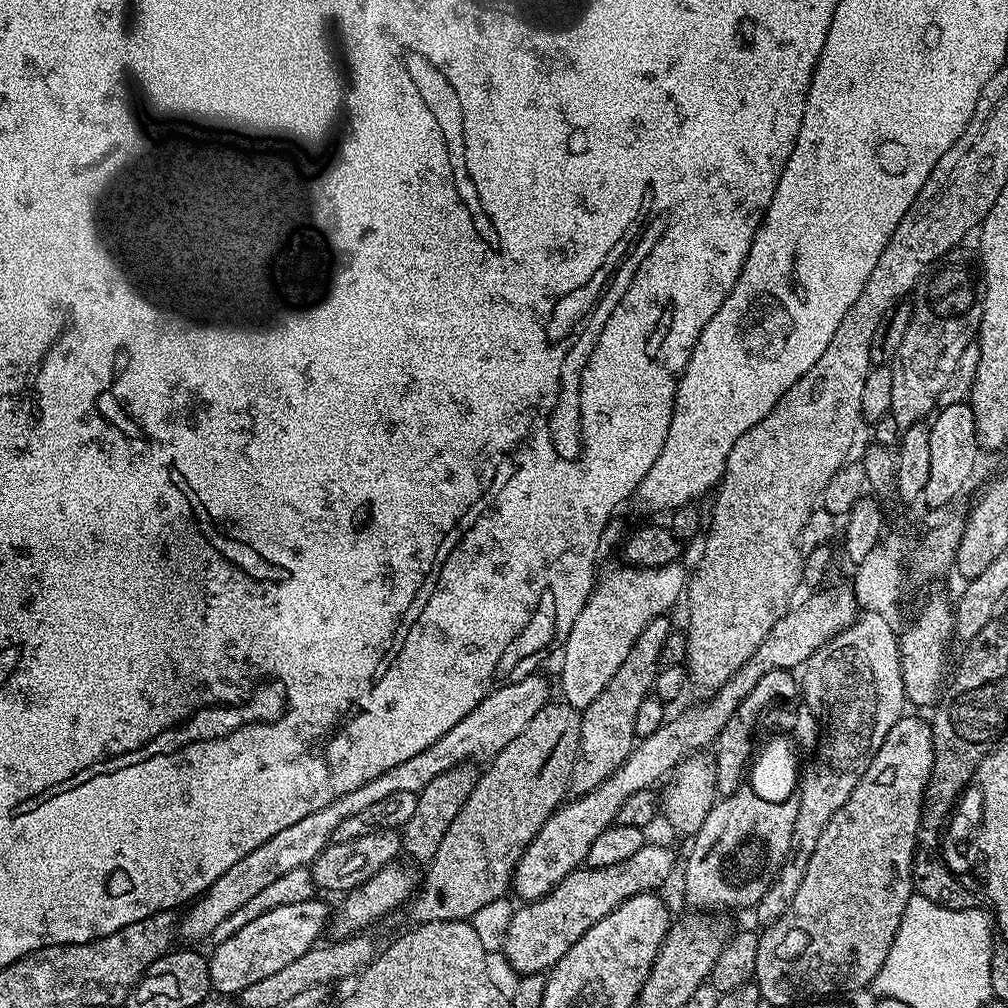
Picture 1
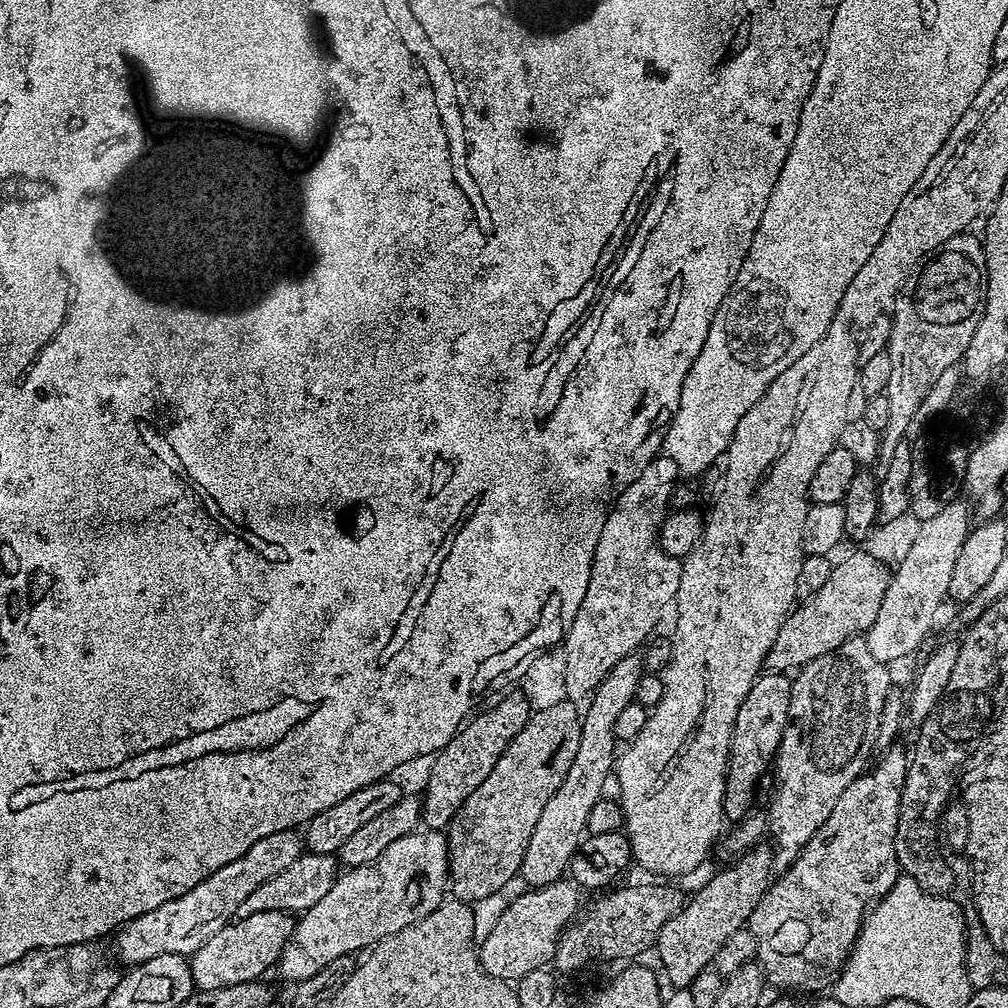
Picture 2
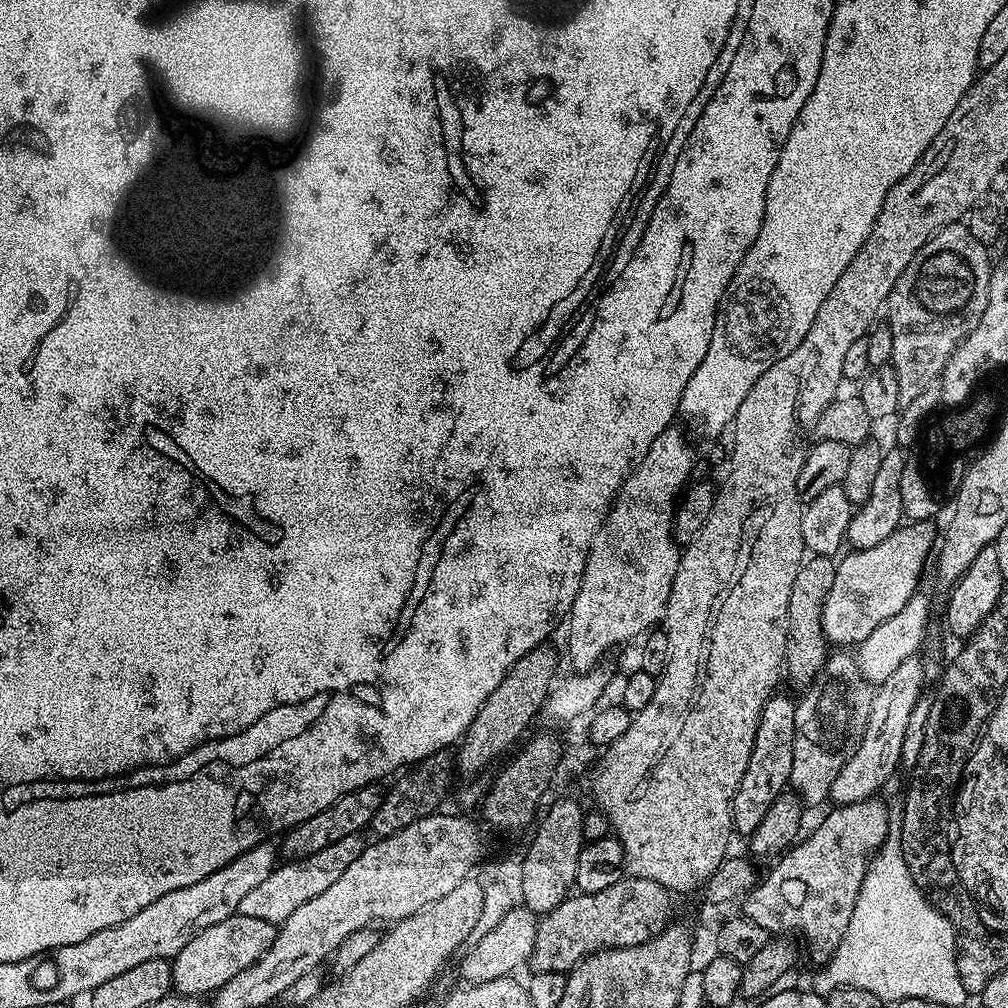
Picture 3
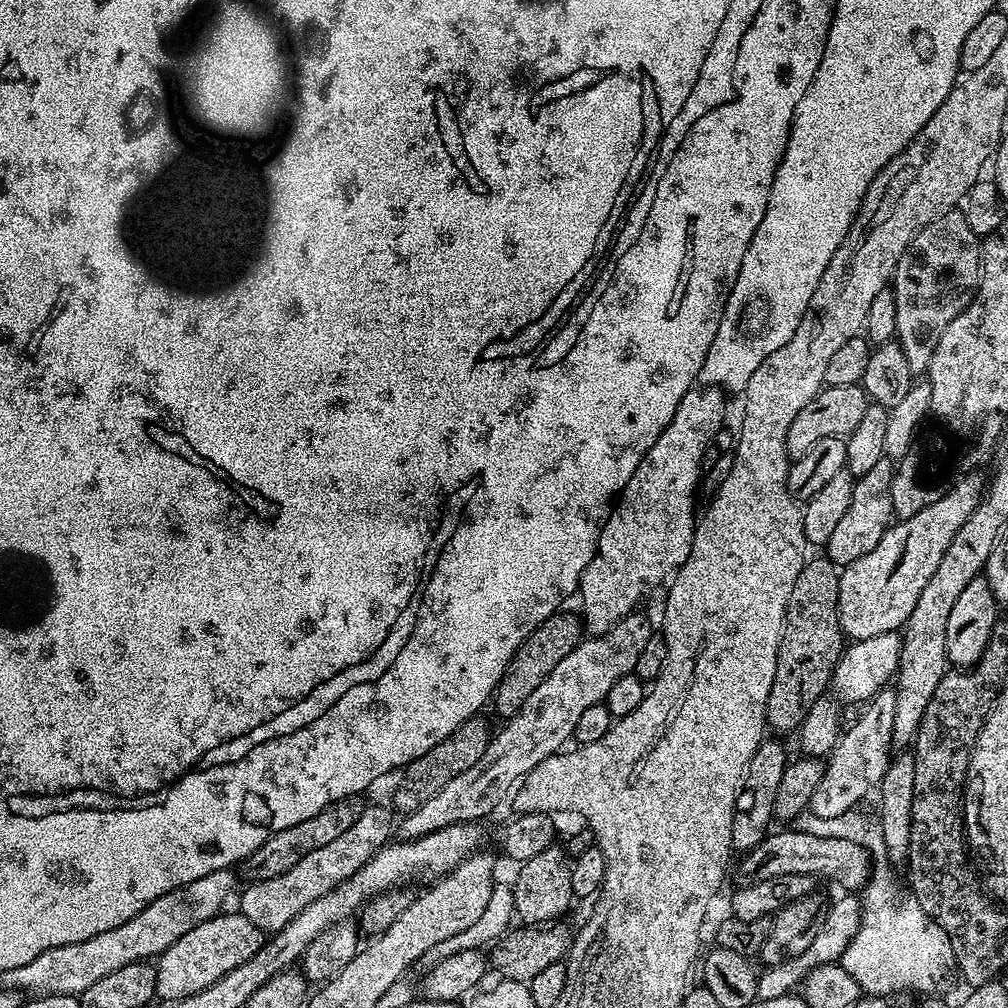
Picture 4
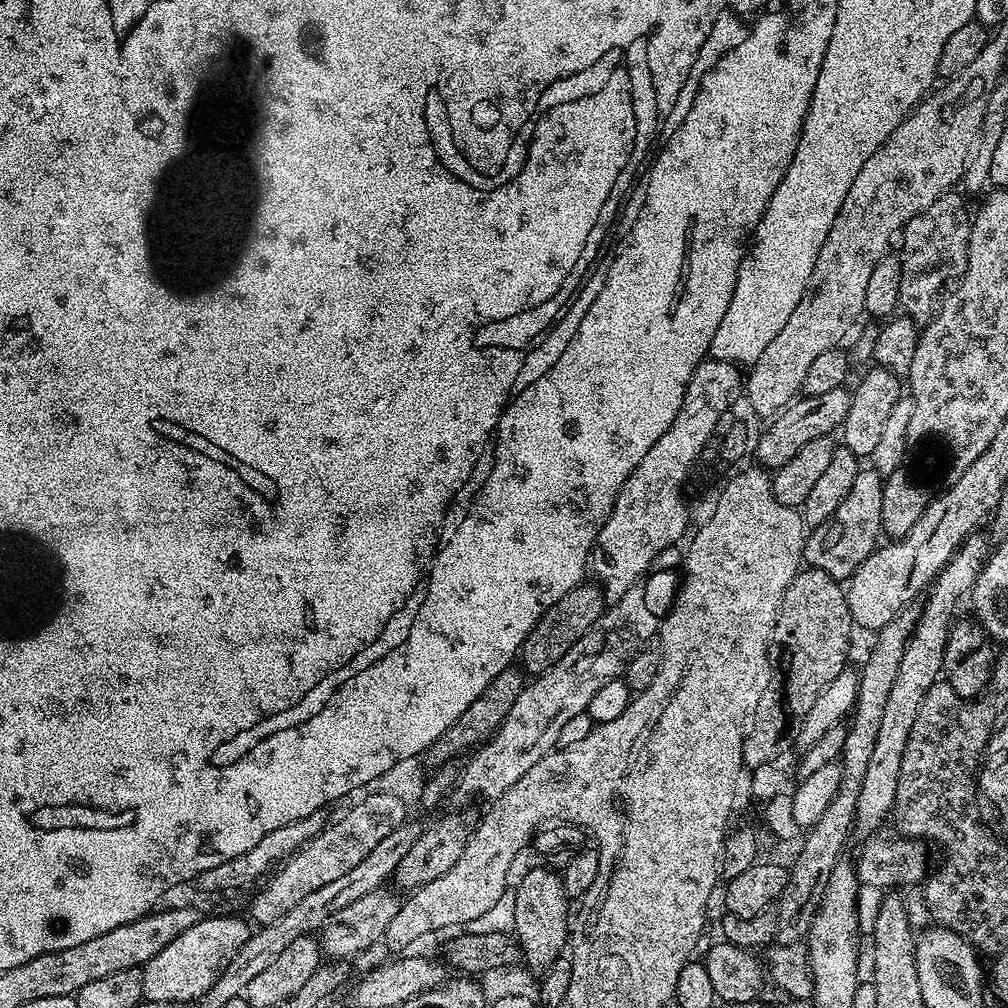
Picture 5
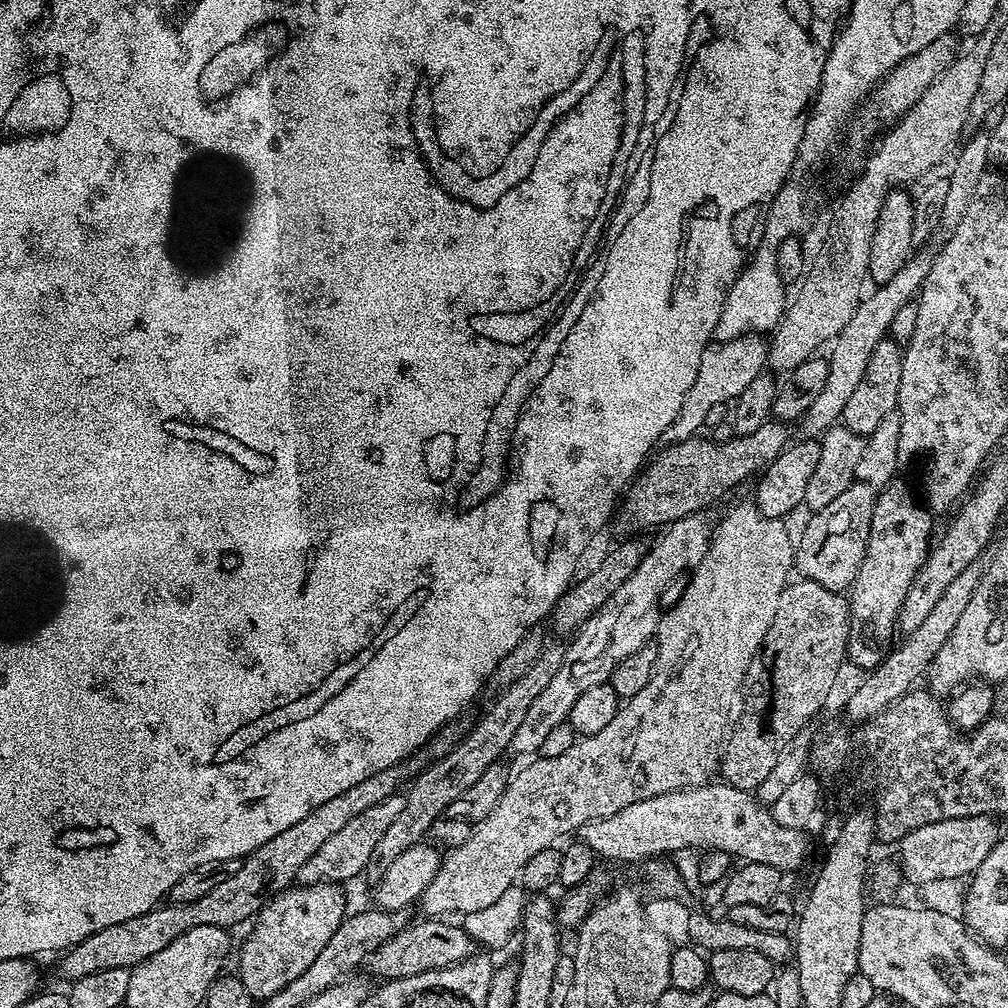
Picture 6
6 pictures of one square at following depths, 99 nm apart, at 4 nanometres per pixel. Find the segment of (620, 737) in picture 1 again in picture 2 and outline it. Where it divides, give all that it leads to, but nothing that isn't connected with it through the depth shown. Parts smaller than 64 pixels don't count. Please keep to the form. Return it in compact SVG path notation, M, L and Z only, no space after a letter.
M633 654L622 658L604 681L597 686L587 701L580 721L580 741L578 754L574 754L574 762L570 762L570 770L566 778L562 778L562 786L554 790L554 798L546 802L546 807L538 817L538 826L534 826L534 834L530 834L530 846L526 846L526 854L522 858L520 876L528 888L541 888L550 882L561 879L569 871L572 855L580 849L581 840L588 831L588 819L594 802L604 795L604 787L614 772L618 759L618 741L614 734L614 722L618 722L618 714L626 710L626 706L634 703L638 678L645 675L644 661Z

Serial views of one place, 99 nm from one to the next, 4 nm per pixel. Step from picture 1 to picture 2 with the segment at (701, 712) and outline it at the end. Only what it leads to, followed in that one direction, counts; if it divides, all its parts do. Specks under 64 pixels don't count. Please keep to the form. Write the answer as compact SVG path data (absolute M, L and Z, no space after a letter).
M867 550L852 552L845 560L836 560L832 565L832 573L823 583L822 588L811 593L805 599L808 601L804 605L801 603L799 606L793 607L792 611L788 613L787 618L784 619L784 625L778 630L778 638L774 638L774 646L770 646L770 650L766 654L764 668L770 672L791 673L793 670L803 668L805 664L809 664L814 658L818 658L822 654L830 654L830 650L842 646L842 642L866 633L871 624L878 618L878 610L882 607L889 579L889 569L874 559Z

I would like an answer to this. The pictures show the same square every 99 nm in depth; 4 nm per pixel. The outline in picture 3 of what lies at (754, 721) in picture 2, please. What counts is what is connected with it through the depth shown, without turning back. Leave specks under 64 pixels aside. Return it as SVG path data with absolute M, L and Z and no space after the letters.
M780 695L771 696L762 710L746 774L742 774L742 782L732 799L732 827L747 837L751 837L752 832L758 830L774 798L778 798L790 784L788 775L792 769L796 700L793 697Z

